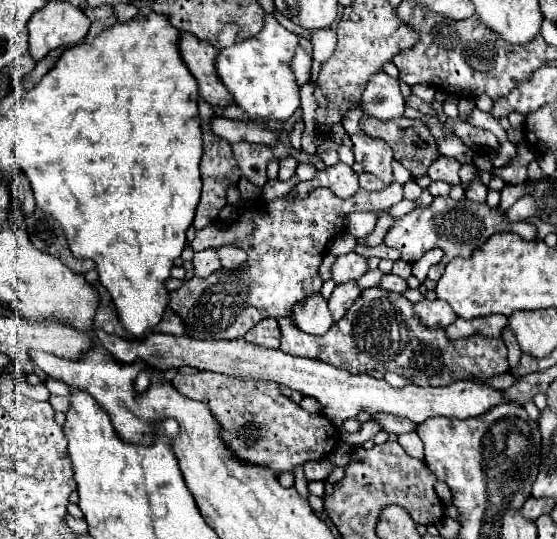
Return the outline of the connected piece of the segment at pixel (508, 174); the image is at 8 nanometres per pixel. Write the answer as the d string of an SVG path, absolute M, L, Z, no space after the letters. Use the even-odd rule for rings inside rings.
M520 148L518 154L516 154L516 158L514 158L510 164L506 164L506 166L502 166L502 168L494 168L492 174L498 176L498 178L502 178L506 184L524 184L524 182L528 180L528 176L526 176L526 166L528 166L528 162L530 162L532 158L534 158L532 150Z

